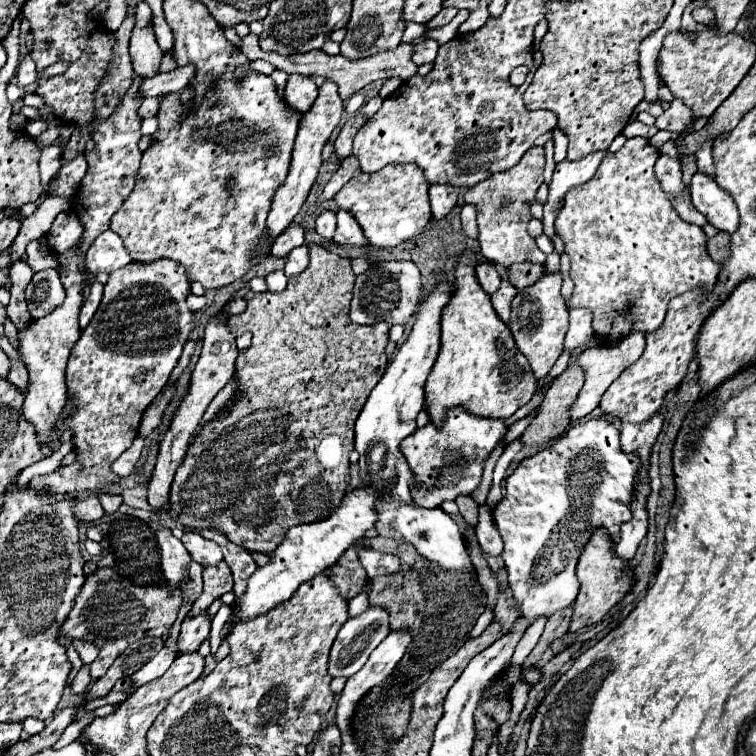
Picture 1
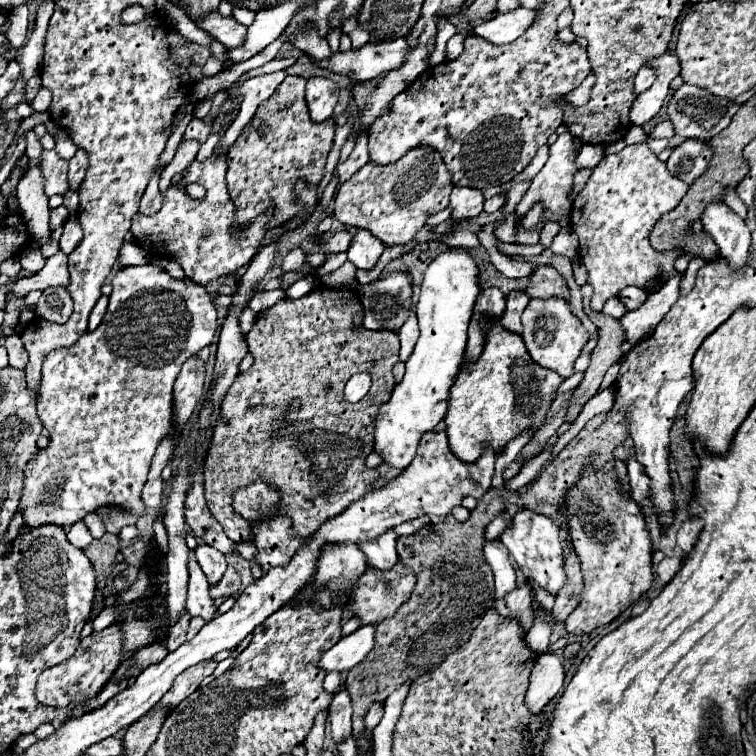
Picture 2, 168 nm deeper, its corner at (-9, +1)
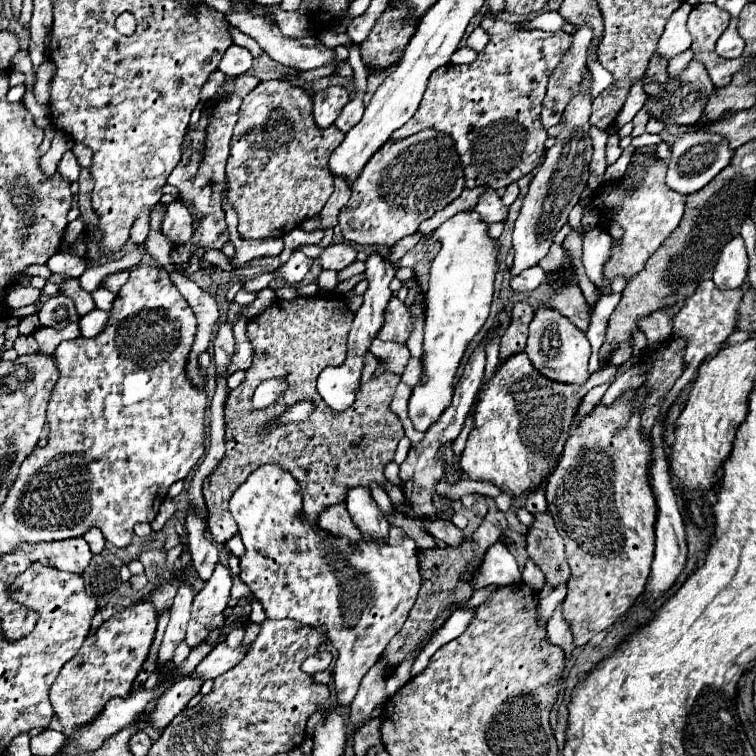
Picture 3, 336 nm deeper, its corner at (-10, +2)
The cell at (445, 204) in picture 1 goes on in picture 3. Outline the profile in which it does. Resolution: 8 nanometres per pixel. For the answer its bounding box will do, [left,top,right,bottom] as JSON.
[475,189,509,223]

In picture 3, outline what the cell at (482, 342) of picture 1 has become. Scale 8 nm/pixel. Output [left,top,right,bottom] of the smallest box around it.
[459,353,615,499]

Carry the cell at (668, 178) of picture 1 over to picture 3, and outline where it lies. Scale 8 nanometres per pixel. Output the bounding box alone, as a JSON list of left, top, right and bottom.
[667,131,733,195]

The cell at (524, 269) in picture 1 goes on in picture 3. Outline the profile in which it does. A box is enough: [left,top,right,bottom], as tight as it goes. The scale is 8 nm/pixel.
[551,285,591,333]

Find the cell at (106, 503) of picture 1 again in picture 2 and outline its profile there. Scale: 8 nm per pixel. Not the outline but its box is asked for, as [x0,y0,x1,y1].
[84,512,106,538]

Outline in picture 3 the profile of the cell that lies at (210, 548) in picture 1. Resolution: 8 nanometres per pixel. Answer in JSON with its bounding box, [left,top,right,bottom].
[187,563,231,647]

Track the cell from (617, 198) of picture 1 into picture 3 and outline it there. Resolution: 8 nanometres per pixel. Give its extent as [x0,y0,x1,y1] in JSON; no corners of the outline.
[593,153,685,281]

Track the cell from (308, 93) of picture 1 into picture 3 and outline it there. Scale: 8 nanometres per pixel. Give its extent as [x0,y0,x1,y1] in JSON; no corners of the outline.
[313,87,349,129]

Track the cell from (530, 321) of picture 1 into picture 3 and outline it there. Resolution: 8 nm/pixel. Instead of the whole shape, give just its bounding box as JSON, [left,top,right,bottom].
[525,309,591,385]

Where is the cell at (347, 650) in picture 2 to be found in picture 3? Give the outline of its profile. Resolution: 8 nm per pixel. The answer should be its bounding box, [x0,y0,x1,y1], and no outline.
[301,651,331,675]

